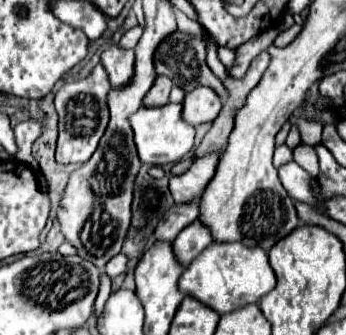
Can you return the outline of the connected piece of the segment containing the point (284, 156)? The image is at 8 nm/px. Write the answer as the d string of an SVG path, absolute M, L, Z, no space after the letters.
M282 145L280 149L274 151L274 165L276 167L282 167L282 165L286 165L290 161L292 161L292 149L288 149L286 145Z

